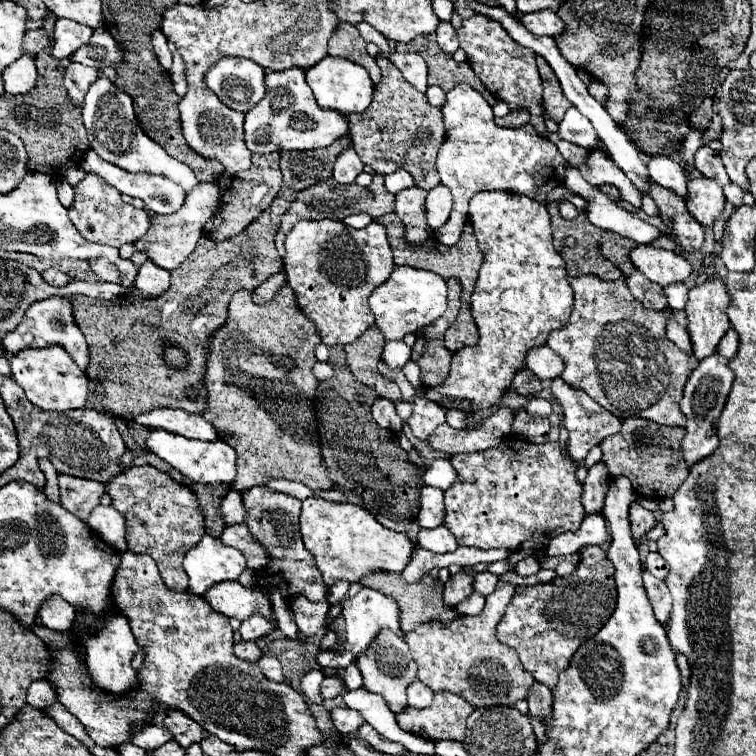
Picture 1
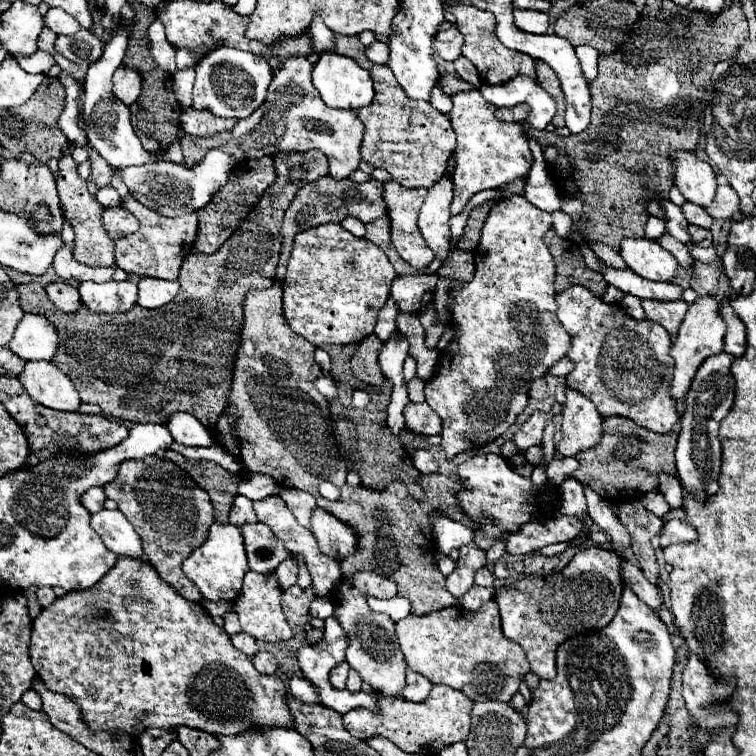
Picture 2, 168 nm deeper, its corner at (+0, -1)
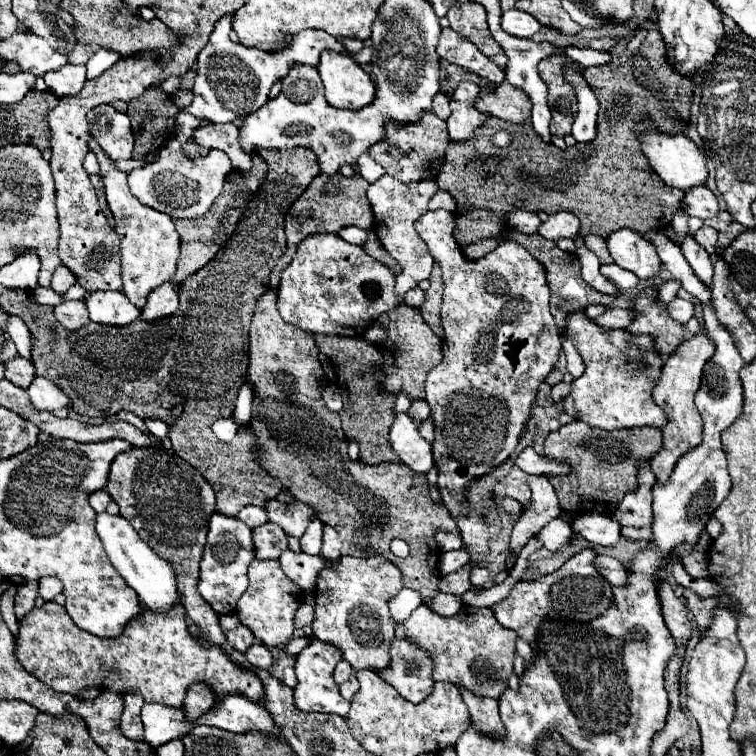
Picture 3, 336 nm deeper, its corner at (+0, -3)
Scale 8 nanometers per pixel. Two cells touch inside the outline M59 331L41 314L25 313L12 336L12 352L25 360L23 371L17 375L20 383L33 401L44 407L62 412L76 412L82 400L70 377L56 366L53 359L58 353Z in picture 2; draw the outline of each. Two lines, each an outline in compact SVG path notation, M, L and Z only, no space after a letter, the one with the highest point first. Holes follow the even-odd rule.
M25 313L12 336L12 352L22 360L53 361L58 353L59 331L41 314Z
M25 361L17 378L36 403L62 412L79 410L82 400L74 383L53 361Z

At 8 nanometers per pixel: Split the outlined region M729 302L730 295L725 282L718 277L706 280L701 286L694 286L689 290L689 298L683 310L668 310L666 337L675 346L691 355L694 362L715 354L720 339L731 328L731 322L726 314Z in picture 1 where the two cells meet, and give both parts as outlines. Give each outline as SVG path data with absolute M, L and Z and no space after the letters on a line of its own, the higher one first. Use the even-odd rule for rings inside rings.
M717 278L706 280L701 286L694 286L689 290L689 298L683 312L687 317L687 331L690 336L691 351L694 362L703 360L716 353L720 339L731 328L731 322L726 314L730 302L730 295L725 282Z
M668 310L666 337L675 346L692 355L690 336L687 331L687 317L683 310Z

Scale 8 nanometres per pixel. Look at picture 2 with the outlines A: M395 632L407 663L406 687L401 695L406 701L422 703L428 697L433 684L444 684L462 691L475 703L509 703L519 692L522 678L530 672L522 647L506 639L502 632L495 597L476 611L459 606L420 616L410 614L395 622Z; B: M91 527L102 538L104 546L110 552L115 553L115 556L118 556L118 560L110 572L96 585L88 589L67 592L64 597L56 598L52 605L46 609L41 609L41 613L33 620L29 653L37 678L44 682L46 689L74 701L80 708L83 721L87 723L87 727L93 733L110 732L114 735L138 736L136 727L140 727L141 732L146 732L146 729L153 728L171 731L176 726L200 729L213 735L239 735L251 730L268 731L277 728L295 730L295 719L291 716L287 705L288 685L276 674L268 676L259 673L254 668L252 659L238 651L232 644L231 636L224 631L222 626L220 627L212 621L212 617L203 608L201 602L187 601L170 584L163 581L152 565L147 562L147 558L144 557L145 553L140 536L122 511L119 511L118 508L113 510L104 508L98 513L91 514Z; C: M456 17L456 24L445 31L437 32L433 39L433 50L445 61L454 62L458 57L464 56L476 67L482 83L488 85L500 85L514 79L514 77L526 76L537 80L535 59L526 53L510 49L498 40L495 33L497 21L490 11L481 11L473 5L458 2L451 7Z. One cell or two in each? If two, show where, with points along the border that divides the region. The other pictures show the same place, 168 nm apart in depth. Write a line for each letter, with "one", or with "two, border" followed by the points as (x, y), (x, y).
A: two, border (407, 668), (419, 672), (433, 683)
B: two, border (118, 556), (129, 555), (146, 561)
C: two, border (453, 25), (463, 36), (460, 49), (461, 55)

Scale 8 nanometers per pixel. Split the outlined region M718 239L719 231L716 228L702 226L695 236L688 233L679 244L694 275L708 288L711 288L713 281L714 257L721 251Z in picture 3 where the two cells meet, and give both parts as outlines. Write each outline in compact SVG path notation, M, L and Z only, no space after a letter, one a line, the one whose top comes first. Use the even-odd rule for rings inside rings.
M702 226L699 231L696 231L695 239L712 257L716 257L716 254L721 251L717 244L719 231L714 227Z
M684 236L683 241L679 244L682 254L688 260L690 268L694 271L696 278L706 287L711 288L713 281L714 257L706 252L702 245L698 244L695 236Z

